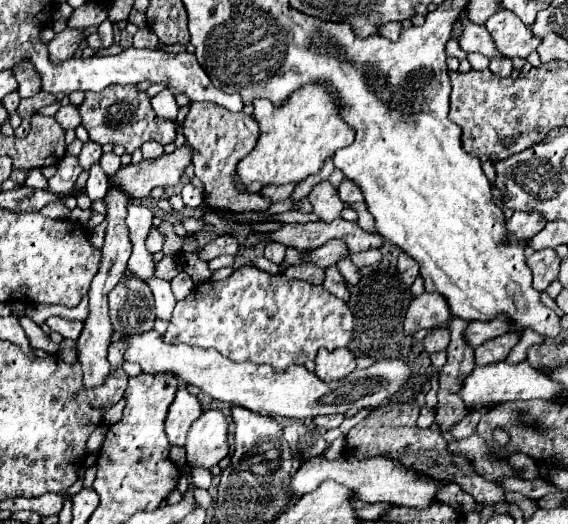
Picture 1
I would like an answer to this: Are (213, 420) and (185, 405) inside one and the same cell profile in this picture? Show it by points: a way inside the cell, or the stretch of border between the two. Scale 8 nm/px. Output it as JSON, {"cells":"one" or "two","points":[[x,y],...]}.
{"cells":"two","points":[[184,447],[190,426],[203,414],[204,410]]}

